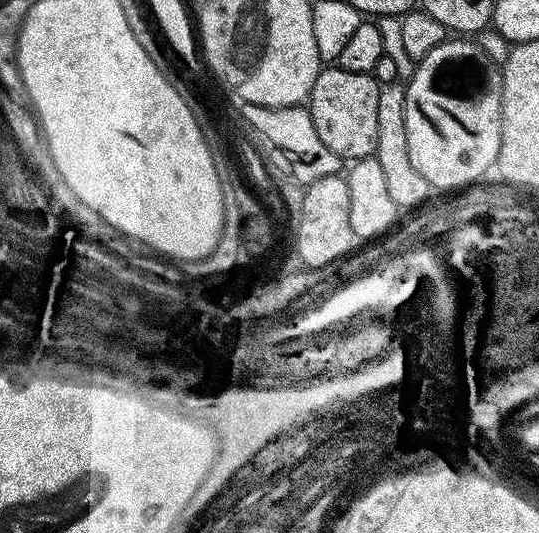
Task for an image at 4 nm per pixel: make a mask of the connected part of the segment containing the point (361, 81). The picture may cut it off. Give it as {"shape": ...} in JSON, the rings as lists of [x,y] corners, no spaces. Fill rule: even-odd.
{"shape":[[[327,65],[313,81],[309,110],[313,129],[332,153],[344,161],[372,158],[378,149],[378,97],[380,81],[371,73],[353,73],[338,65]]]}

